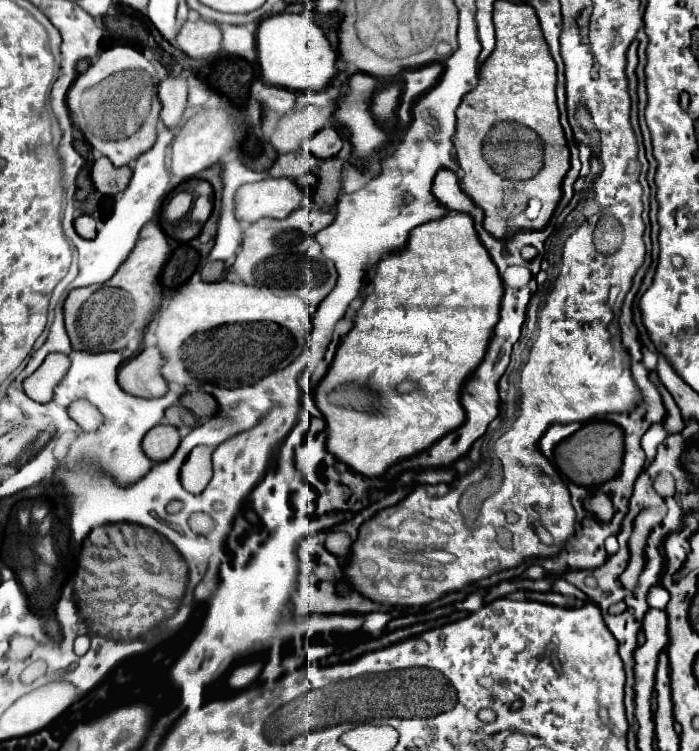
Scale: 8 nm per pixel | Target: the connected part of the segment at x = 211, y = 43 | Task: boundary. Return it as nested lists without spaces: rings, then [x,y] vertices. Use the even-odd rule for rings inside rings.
[[[187,20],[181,26],[175,42],[189,58],[209,58],[221,48],[221,32],[219,26],[213,22]]]

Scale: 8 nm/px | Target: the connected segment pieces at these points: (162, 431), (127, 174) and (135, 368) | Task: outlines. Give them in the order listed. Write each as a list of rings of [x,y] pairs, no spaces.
[[[159,424],[145,434],[143,452],[149,456],[149,460],[161,462],[161,460],[167,460],[177,450],[179,442],[181,442],[181,436],[175,426]]]
[[[101,156],[99,160],[95,160],[91,168],[91,180],[101,194],[119,194],[127,188],[131,180],[131,168],[129,166],[115,168],[109,158]]]
[[[155,346],[143,348],[135,358],[127,360],[117,374],[119,386],[139,398],[161,398],[167,392],[167,382],[159,376],[163,360]]]

